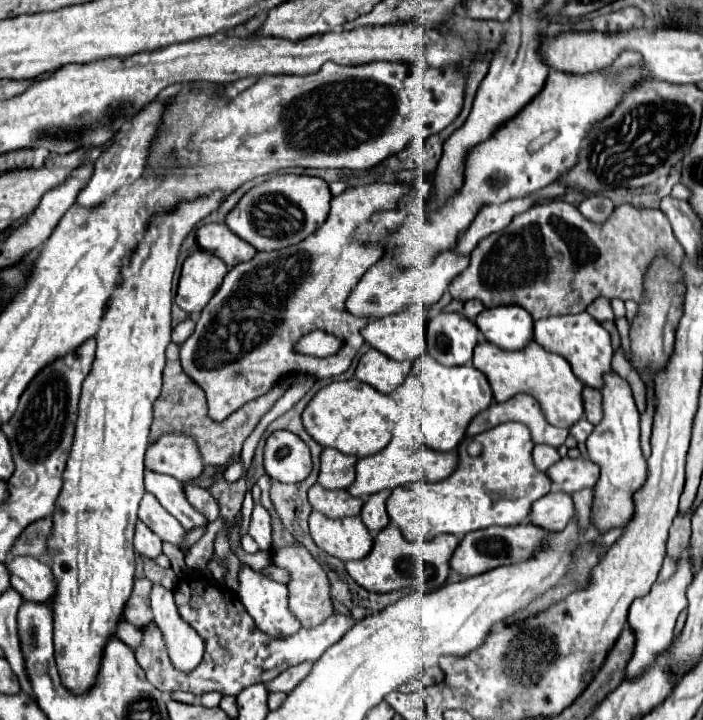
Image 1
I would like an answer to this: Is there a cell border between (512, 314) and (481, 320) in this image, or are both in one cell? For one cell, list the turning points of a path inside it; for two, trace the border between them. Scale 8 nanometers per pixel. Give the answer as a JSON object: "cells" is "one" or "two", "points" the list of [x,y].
{"cells":"one","points":[[484,320]]}

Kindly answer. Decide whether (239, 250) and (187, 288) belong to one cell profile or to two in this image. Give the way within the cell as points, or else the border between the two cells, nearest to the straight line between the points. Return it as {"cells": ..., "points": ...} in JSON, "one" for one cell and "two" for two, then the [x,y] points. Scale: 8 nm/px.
{"cells":"two","points":[[198,249],[206,250],[210,253],[213,253],[214,255],[217,255],[220,259],[222,259],[224,263],[226,263],[227,266]]}

